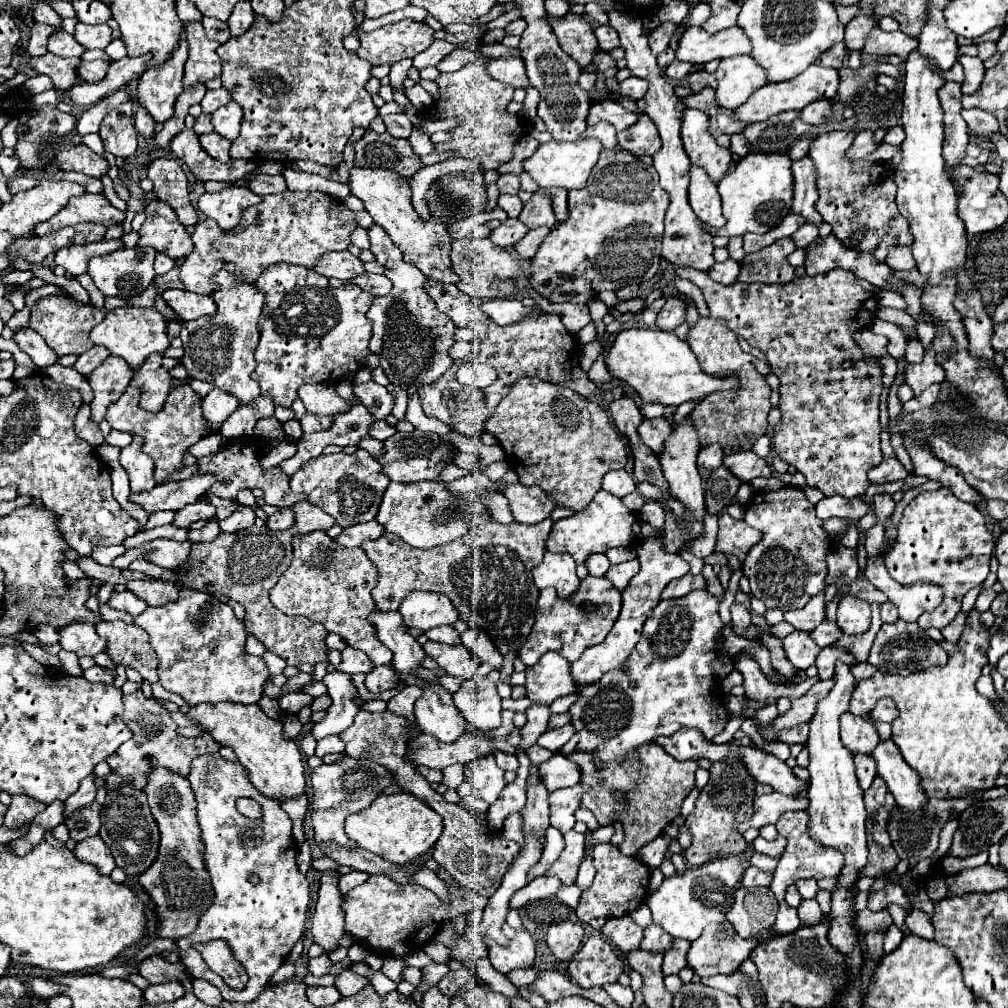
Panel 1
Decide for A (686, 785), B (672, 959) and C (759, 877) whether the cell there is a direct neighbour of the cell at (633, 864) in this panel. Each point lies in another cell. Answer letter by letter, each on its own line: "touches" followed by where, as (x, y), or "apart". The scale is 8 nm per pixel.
A: touches (624, 853)
B: apart
C: apart

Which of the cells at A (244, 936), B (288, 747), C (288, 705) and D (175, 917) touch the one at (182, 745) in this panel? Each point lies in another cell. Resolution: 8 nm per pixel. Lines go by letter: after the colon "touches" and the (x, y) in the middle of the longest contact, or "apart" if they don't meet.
A: touches (198, 757)
B: touches (213, 737)
C: apart
D: touches (164, 768)

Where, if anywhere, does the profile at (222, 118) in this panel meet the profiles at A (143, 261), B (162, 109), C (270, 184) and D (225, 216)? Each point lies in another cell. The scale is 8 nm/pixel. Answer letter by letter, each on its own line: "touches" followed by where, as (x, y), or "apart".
A: apart
B: apart
C: apart
D: apart

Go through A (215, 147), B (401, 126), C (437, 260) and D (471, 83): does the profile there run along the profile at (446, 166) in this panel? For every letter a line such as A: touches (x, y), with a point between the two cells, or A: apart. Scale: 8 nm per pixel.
A: apart
B: apart
C: touches (413, 205)
D: touches (466, 158)

